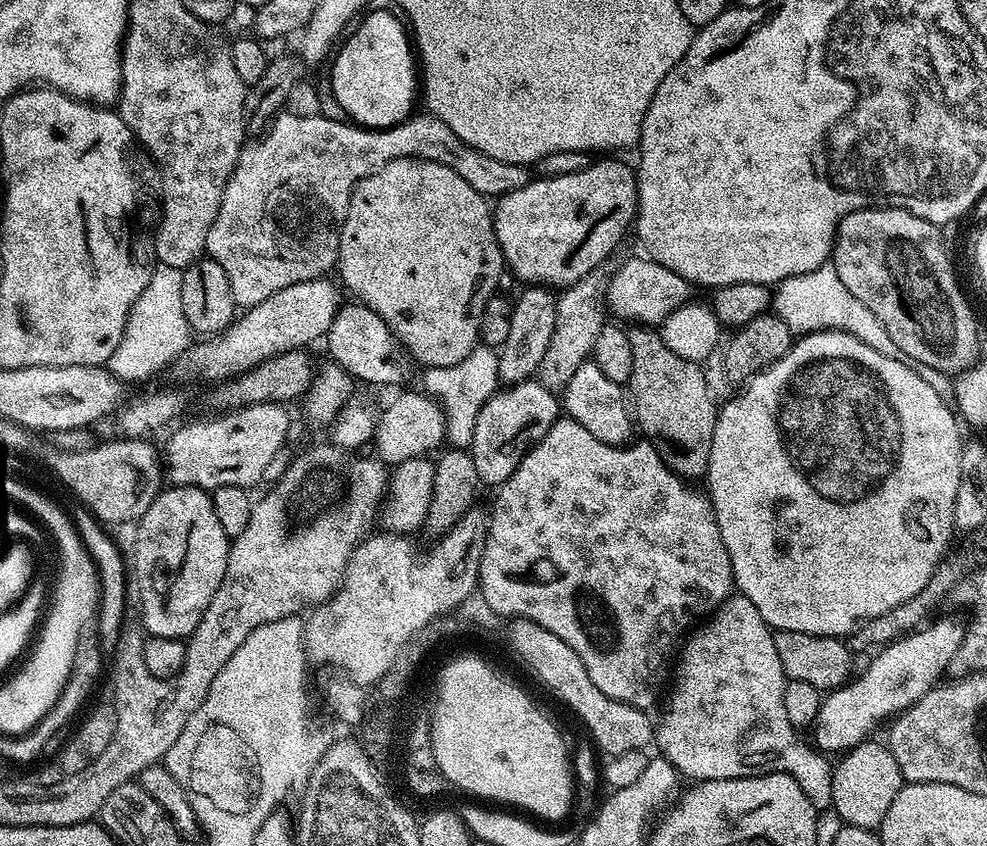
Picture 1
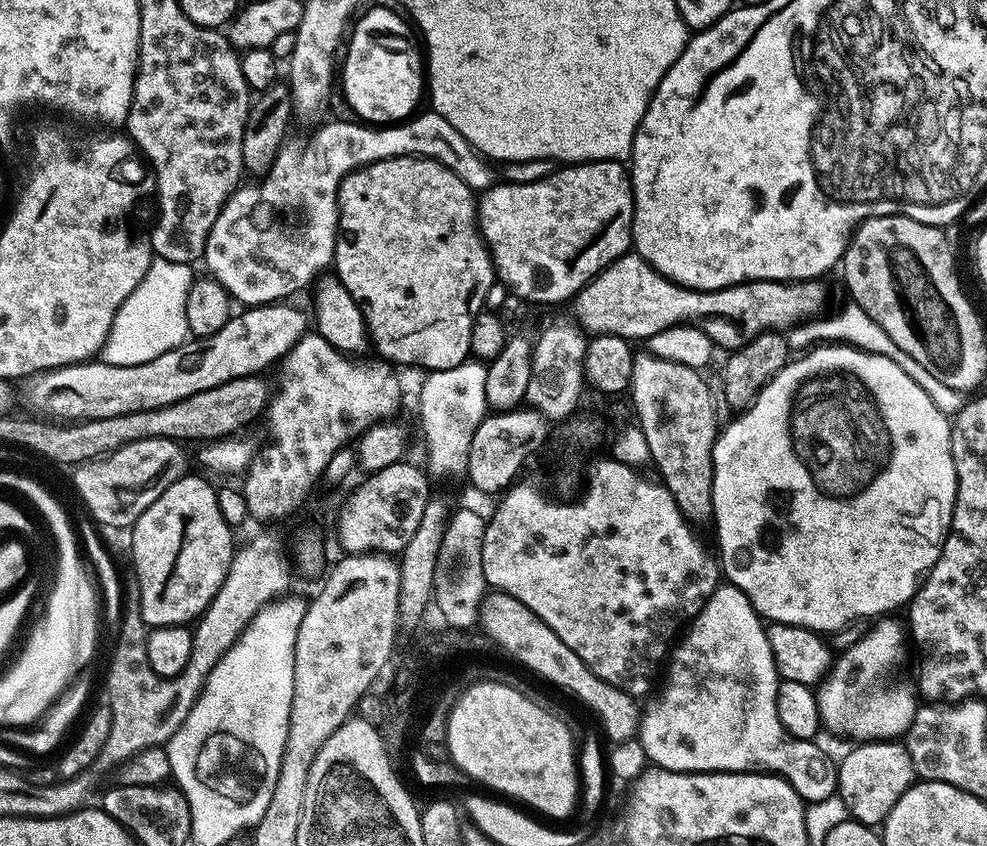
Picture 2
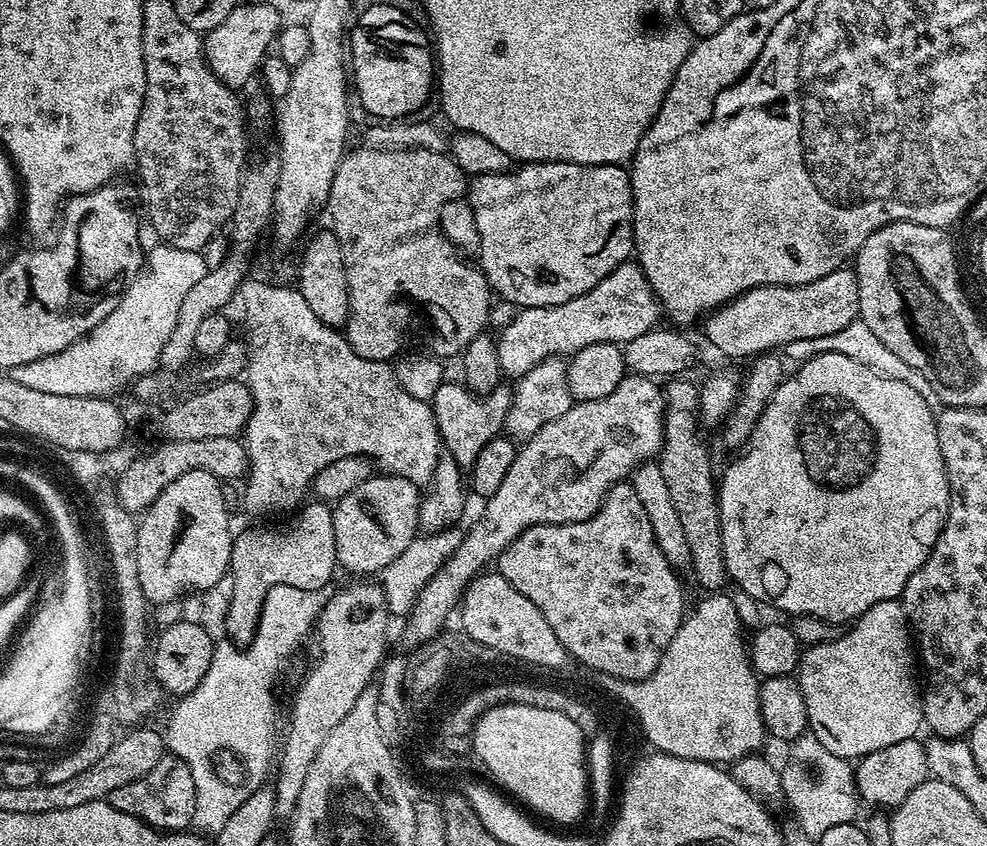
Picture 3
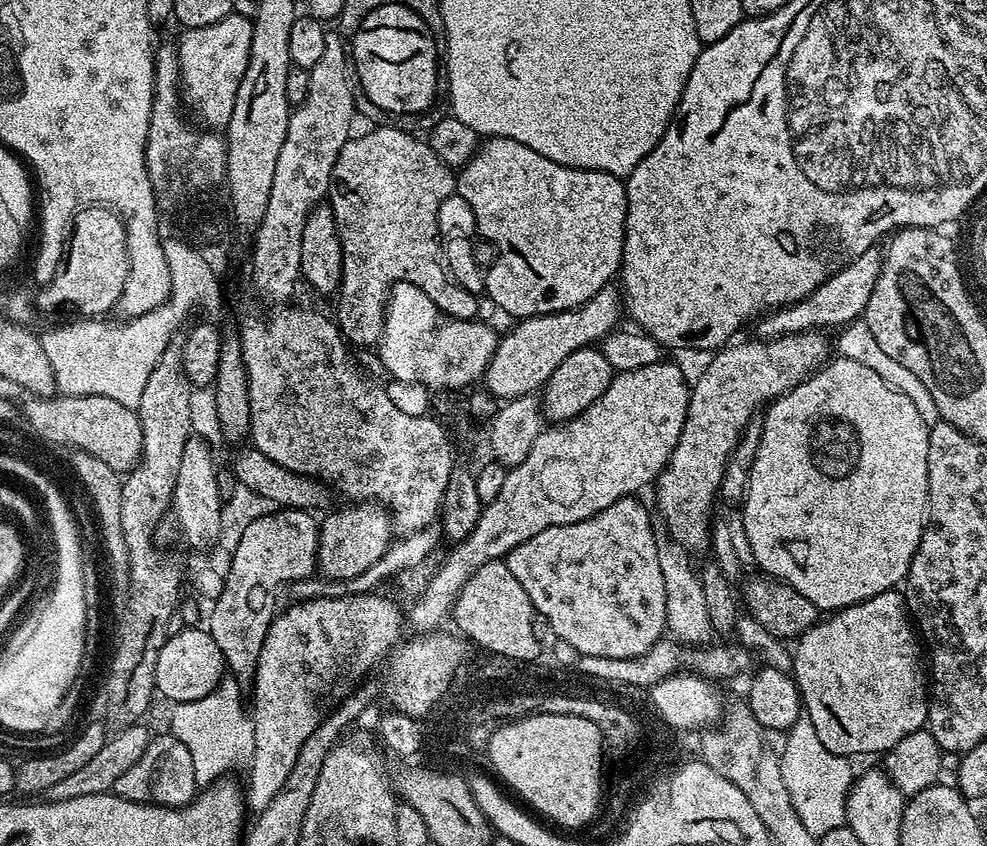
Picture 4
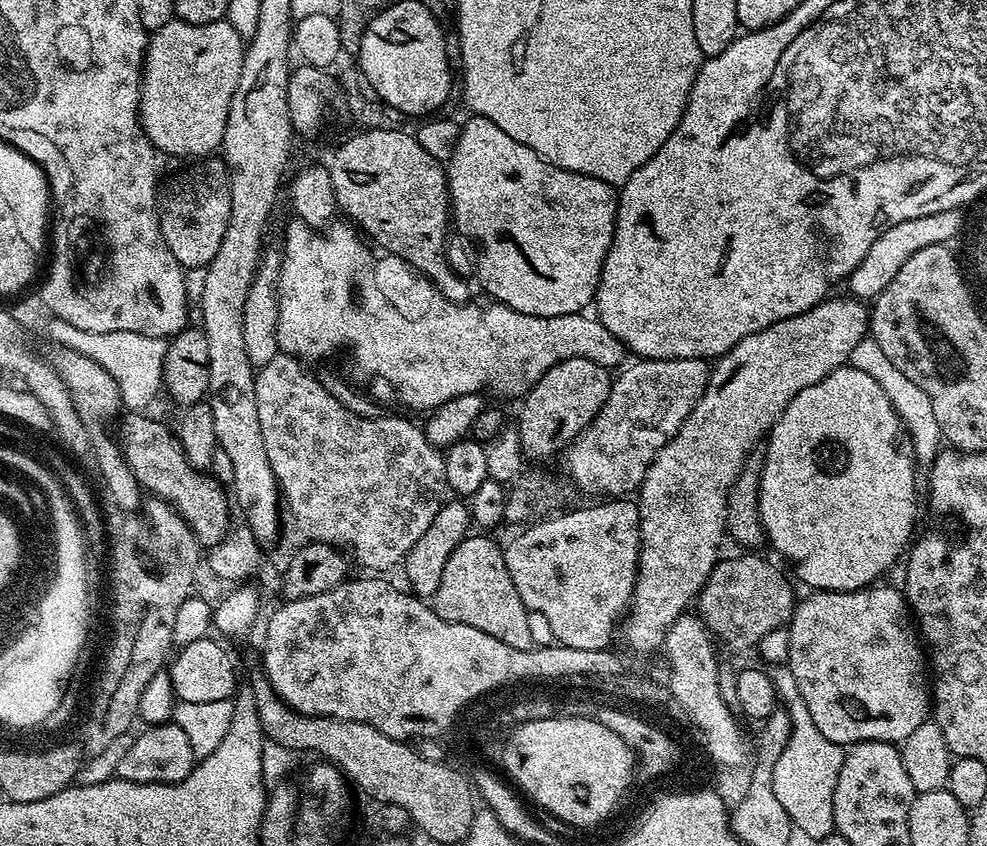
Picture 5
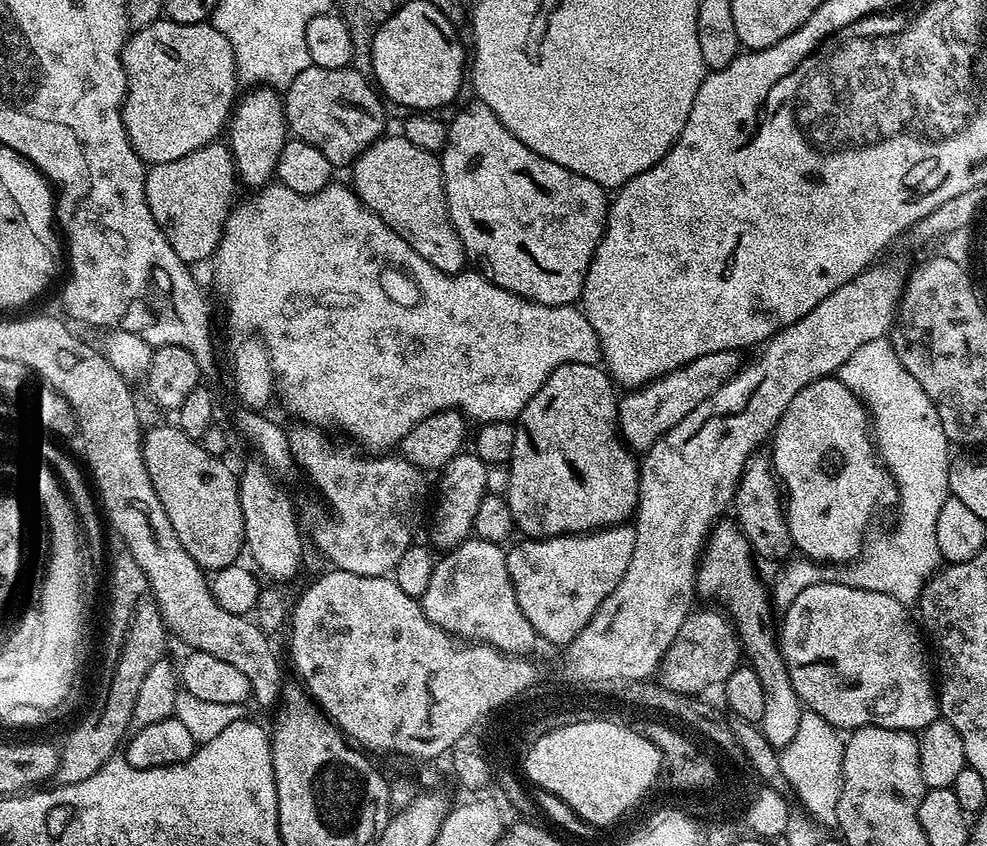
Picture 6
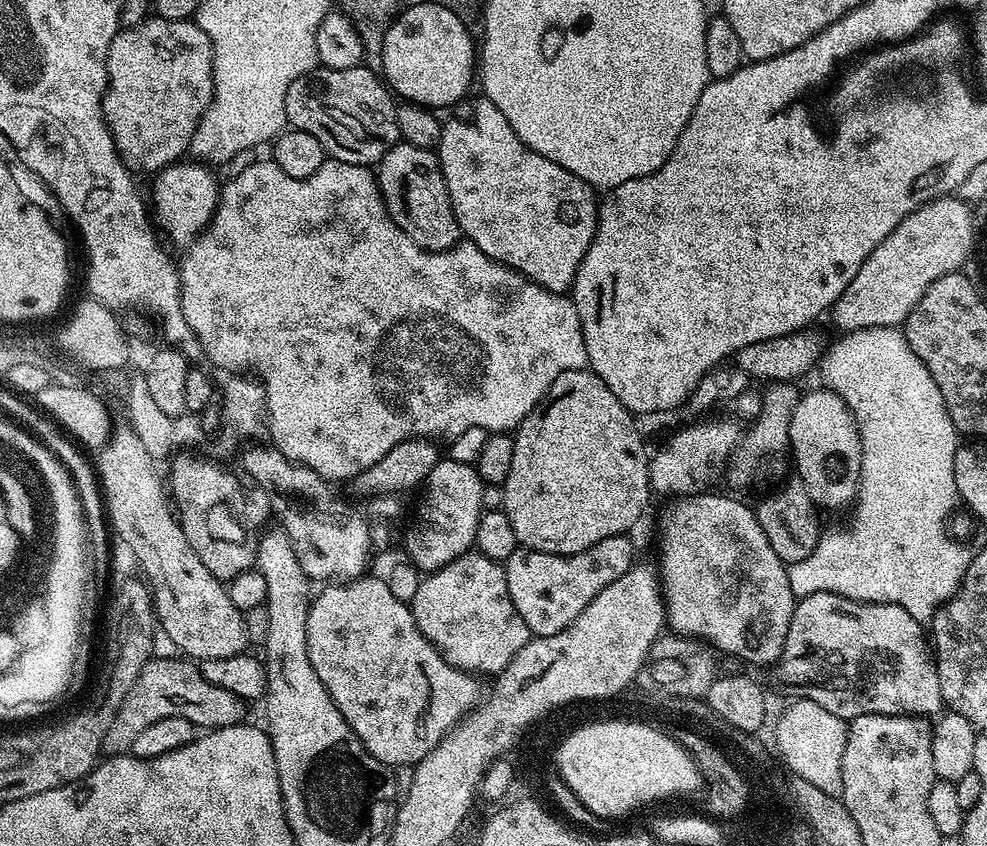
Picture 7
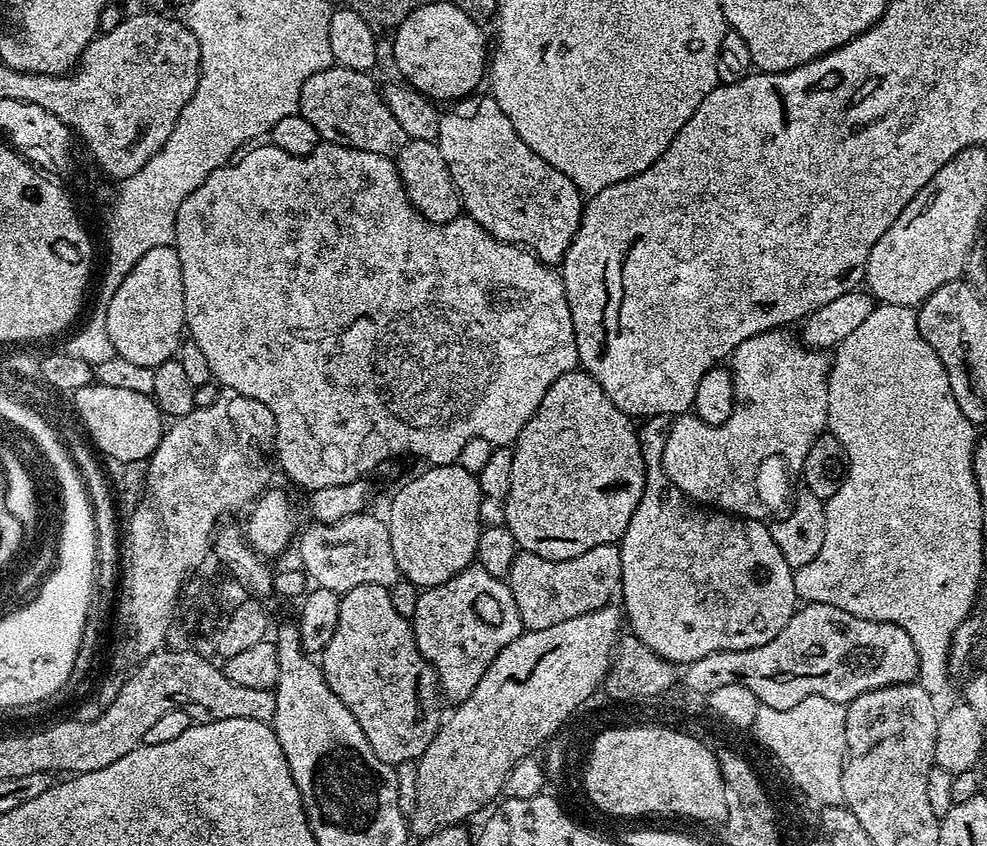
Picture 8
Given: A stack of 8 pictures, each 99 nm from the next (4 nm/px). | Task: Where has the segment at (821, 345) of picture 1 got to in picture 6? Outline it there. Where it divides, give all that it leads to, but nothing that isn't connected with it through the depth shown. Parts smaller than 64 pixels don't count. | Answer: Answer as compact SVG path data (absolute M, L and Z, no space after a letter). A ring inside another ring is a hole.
M838 378L815 380L786 406L770 437L771 444L772 471L786 497L788 529L795 551L801 557L828 566L843 566L855 560L866 543L872 515L879 508L891 509L898 500L896 482L877 453L863 402Z

